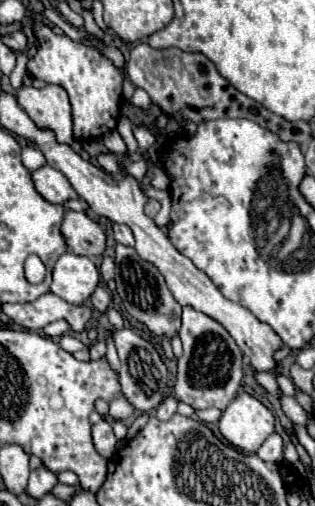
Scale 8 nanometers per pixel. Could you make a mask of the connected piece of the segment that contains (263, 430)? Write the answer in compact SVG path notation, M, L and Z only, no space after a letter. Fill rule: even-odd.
M248 392L238 394L220 418L222 436L244 452L256 452L274 432L274 414Z

